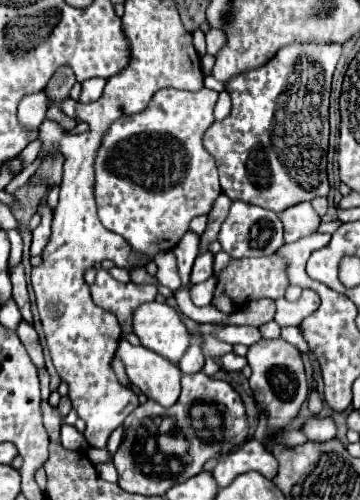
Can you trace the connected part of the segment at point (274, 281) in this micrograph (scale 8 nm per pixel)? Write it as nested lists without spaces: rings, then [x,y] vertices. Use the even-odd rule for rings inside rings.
[[[278,255],[258,258],[230,259],[226,269],[218,275],[218,285],[216,293],[212,299],[212,305],[218,307],[224,313],[232,313],[234,307],[240,307],[248,301],[270,297],[270,299],[280,299],[284,297],[284,291],[288,287],[288,277],[286,277],[286,263]]]

